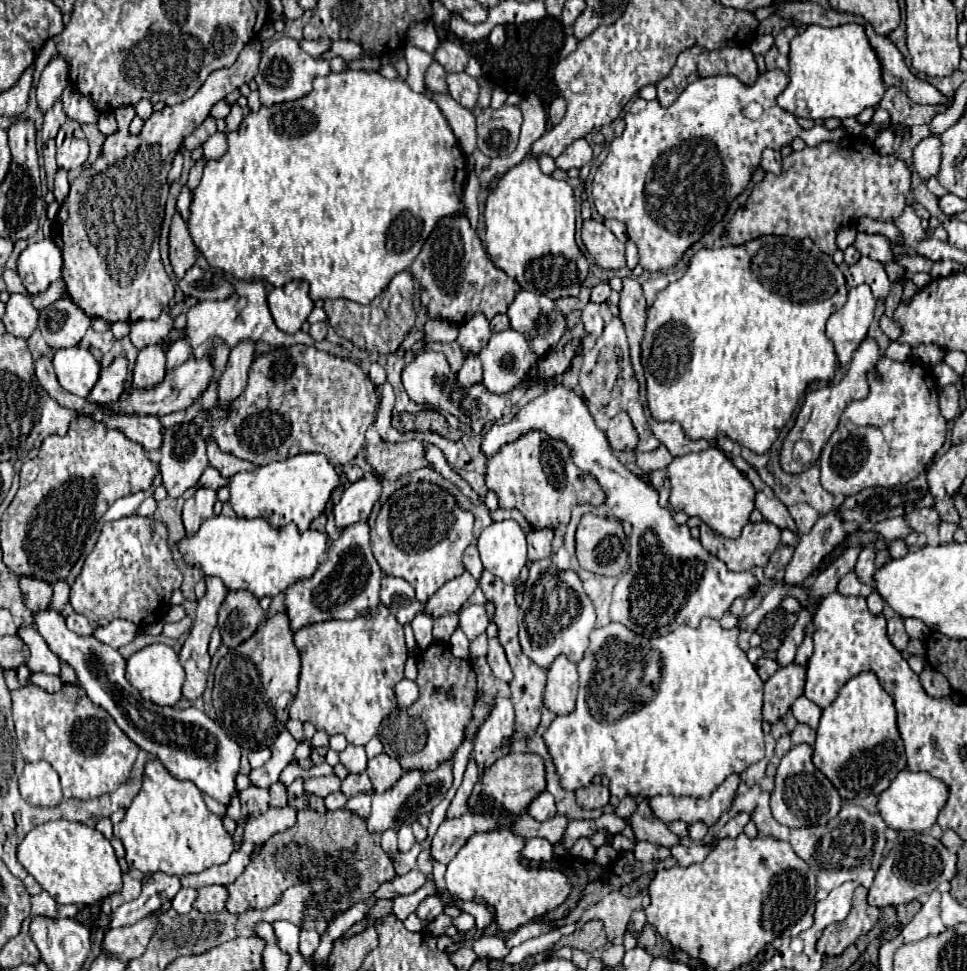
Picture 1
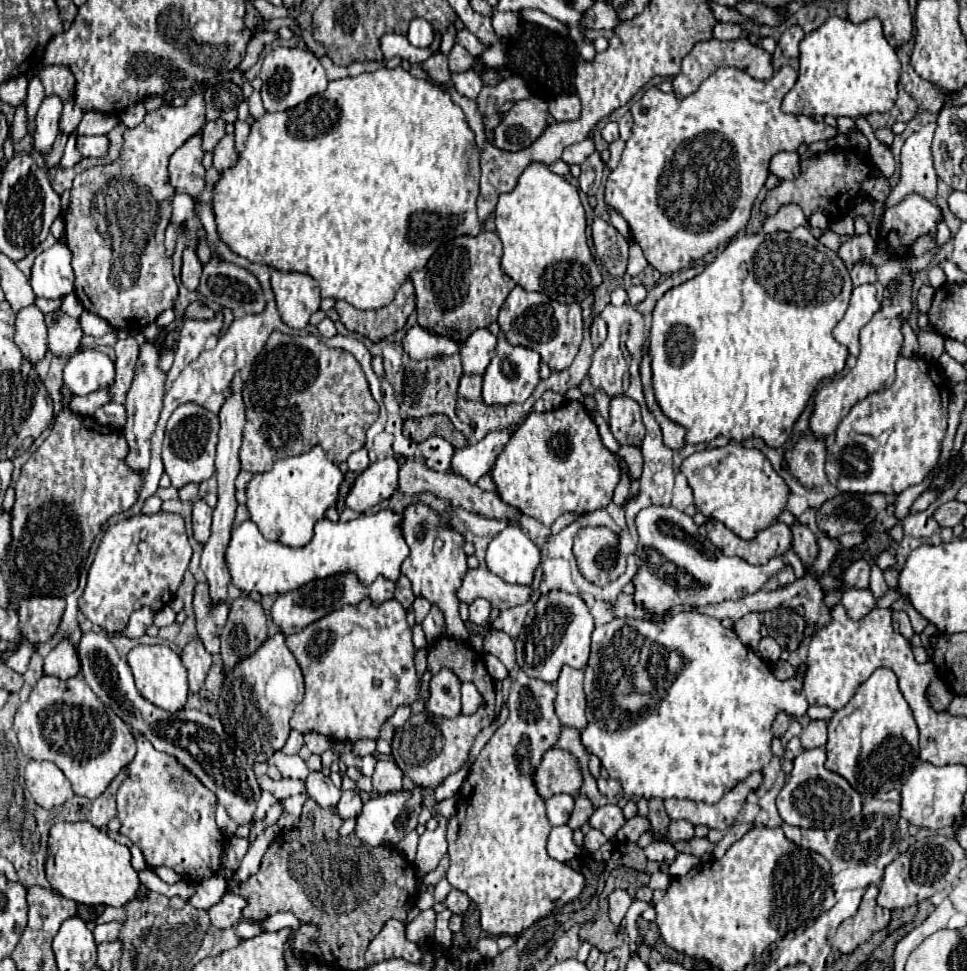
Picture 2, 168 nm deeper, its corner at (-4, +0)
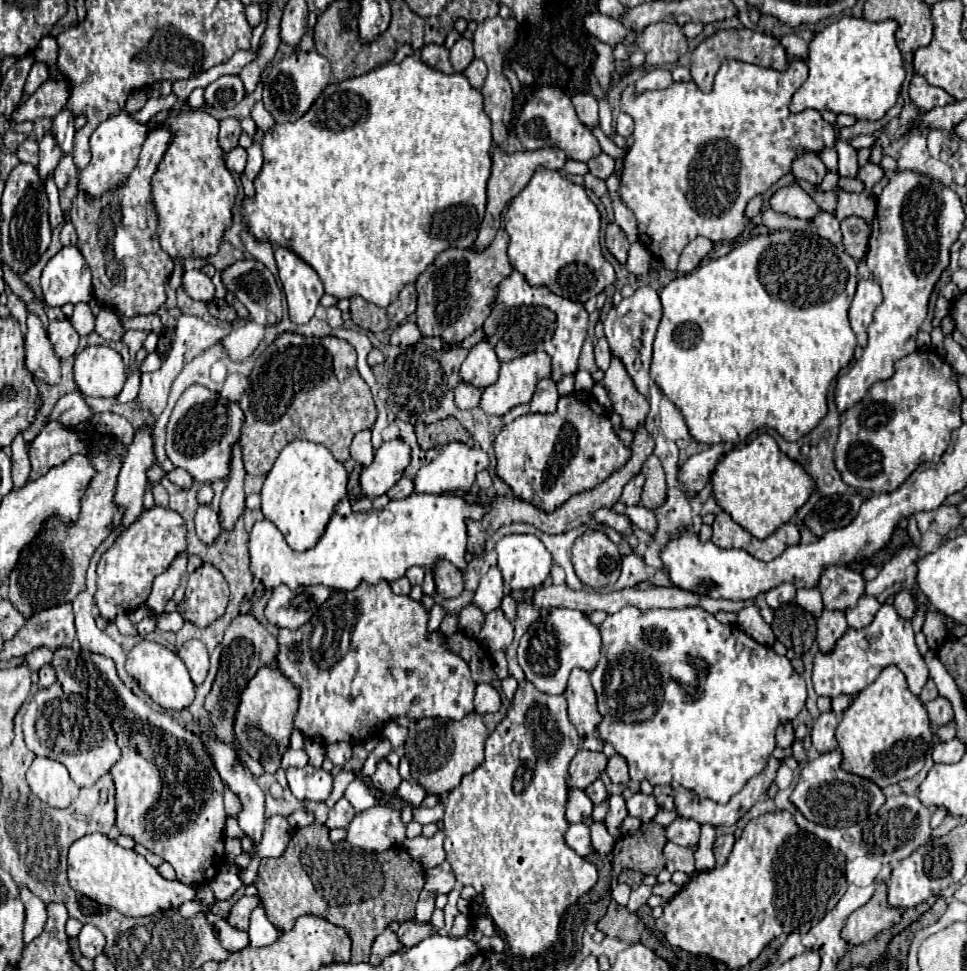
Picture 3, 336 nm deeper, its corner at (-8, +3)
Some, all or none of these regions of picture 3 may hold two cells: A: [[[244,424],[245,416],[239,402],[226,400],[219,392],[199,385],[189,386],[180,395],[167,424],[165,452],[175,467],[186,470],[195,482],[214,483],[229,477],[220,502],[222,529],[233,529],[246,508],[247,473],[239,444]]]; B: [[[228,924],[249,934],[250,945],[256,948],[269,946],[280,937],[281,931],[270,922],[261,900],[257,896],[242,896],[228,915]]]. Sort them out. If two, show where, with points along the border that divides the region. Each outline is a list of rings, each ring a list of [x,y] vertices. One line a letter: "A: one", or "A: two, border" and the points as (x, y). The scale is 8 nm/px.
A: two, border (238, 443), (235, 442), (231, 446), (229, 476)
B: two, border (261, 903), (251, 912), (247, 931)

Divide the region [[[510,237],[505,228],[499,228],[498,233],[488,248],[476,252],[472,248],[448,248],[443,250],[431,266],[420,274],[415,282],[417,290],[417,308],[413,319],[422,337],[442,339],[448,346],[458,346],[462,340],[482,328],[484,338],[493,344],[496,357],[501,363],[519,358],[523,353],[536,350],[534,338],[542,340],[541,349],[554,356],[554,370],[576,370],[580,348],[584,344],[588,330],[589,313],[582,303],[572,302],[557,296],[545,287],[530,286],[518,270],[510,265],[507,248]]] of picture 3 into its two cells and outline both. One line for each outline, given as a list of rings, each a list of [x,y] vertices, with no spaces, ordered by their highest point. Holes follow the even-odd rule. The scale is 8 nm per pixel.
[[[499,228],[490,246],[483,252],[472,248],[448,248],[420,274],[415,282],[418,299],[413,319],[422,337],[433,336],[442,339],[448,346],[458,346],[484,325],[490,315],[498,284],[513,270],[507,256],[509,243],[506,229]]]
[[[518,270],[503,278],[498,284],[491,312],[484,325],[484,338],[493,344],[501,363],[519,358],[523,353],[536,350],[534,338],[542,340],[541,349],[554,356],[554,370],[576,370],[580,348],[588,330],[588,315],[582,303],[557,296],[545,287],[530,286]]]

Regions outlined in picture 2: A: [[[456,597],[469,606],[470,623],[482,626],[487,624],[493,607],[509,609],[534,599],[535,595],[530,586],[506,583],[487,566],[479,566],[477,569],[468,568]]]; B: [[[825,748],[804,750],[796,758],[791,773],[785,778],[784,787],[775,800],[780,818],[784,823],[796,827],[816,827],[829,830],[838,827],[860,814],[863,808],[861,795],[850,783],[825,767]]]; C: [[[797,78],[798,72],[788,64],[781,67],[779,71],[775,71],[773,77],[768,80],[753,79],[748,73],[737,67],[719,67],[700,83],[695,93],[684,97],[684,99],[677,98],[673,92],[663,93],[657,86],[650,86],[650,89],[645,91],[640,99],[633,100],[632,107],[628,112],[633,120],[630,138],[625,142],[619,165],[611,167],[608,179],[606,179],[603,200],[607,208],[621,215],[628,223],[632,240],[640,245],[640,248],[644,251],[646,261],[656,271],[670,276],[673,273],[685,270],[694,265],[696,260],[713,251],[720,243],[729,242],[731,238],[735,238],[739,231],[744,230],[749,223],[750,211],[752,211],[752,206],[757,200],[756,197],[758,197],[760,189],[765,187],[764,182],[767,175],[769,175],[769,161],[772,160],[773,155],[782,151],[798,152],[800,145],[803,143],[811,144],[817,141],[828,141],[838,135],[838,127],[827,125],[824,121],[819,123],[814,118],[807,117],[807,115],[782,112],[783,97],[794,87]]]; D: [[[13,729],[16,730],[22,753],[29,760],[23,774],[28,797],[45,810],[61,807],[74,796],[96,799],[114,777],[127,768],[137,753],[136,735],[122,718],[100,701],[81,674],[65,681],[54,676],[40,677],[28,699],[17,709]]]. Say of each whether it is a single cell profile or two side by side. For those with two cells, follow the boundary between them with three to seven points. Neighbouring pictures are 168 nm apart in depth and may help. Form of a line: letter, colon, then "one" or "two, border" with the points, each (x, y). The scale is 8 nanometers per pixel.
A: two, border (469, 606), (477, 597), (483, 597), (492, 607)
B: one
C: one
D: two, border (29, 760), (50, 760), (67, 779), (75, 795)

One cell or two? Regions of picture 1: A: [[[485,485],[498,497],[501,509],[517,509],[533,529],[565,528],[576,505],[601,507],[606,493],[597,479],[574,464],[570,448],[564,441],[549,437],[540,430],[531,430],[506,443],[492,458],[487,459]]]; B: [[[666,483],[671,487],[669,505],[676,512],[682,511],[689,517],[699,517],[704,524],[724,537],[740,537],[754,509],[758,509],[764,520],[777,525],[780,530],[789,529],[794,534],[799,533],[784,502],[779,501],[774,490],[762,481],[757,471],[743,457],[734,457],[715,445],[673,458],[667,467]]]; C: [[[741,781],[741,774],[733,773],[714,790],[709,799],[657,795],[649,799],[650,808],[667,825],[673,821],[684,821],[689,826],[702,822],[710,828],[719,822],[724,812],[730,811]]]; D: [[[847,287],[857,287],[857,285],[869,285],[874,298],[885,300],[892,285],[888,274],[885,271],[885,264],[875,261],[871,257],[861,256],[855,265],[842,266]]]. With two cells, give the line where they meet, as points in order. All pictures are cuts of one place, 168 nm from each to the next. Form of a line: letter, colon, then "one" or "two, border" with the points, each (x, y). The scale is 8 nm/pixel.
A: one
B: two, border (727, 454), (754, 486), (755, 508)
C: one
D: one

